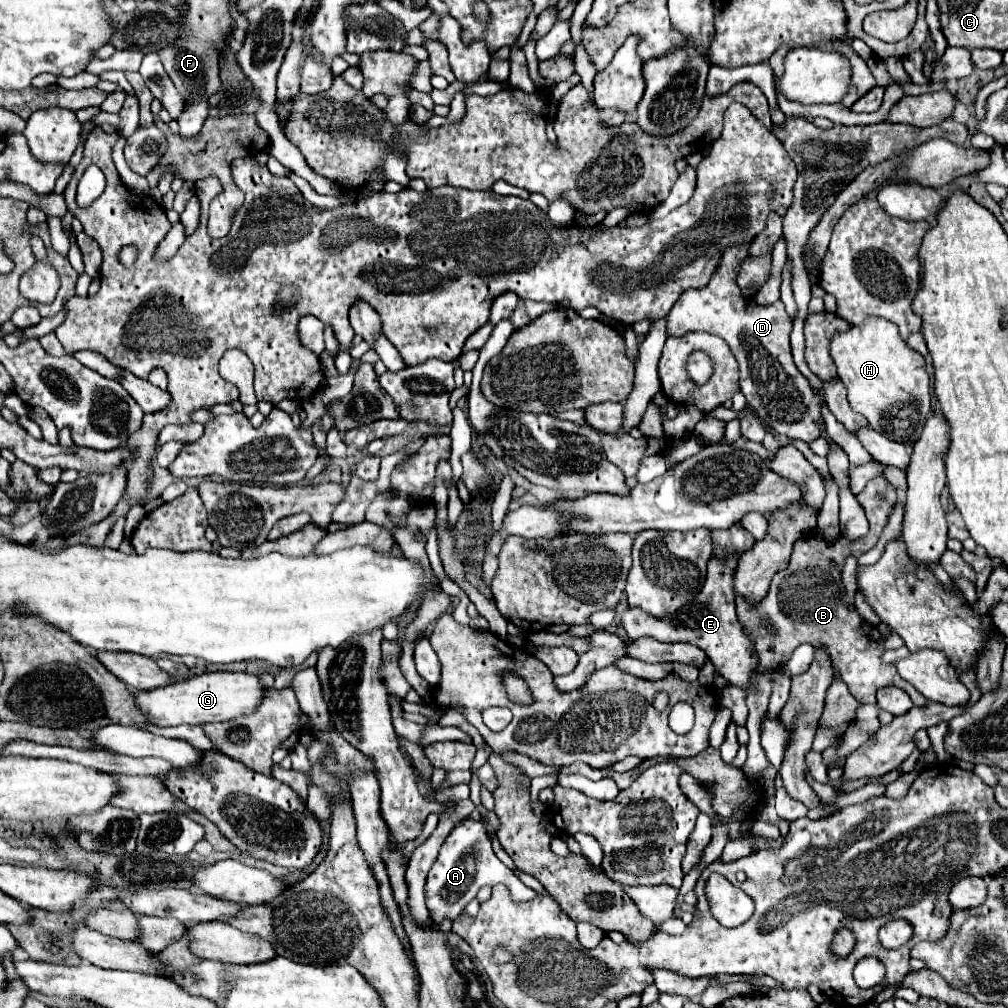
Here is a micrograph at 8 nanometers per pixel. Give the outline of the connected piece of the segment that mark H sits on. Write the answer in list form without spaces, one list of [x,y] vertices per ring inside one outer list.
[[[869,317],[865,325],[853,325],[849,331],[835,333],[829,347],[853,411],[861,413],[877,433],[913,445],[931,411],[925,357],[901,339],[897,325],[879,317]]]

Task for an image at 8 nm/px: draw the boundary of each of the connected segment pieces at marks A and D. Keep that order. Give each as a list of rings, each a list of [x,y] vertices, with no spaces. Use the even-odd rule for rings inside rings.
[[[469,819],[463,821],[453,829],[453,833],[449,833],[449,837],[445,839],[445,845],[441,847],[441,853],[437,855],[437,861],[433,863],[427,875],[425,899],[427,899],[427,909],[431,911],[431,919],[437,921],[437,925],[443,919],[455,921],[455,917],[463,913],[465,905],[477,895],[481,887],[485,885],[493,887],[499,883],[509,887],[509,895],[513,897],[515,903],[529,901],[533,895],[537,895],[533,889],[525,887],[519,881],[519,877],[505,863],[501,863],[501,859],[493,853],[485,825]]]
[[[751,243],[727,247],[711,281],[701,289],[687,289],[677,299],[667,313],[667,333],[669,337],[683,337],[687,333],[705,331],[725,339],[739,363],[739,387],[755,413],[779,435],[811,443],[821,437],[823,407],[819,393],[793,363],[789,345],[791,317],[781,301],[759,307],[751,299],[743,299],[735,285],[735,271],[747,257],[749,247]]]

